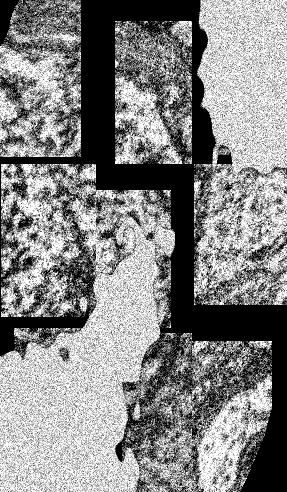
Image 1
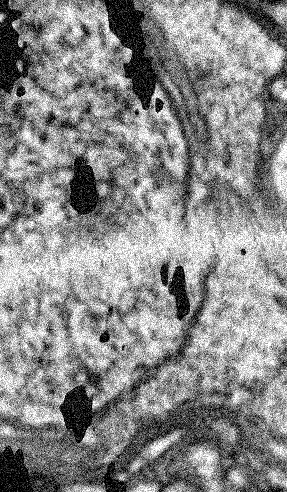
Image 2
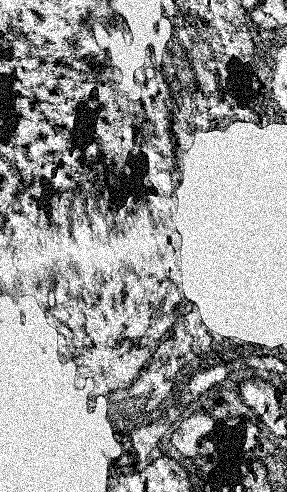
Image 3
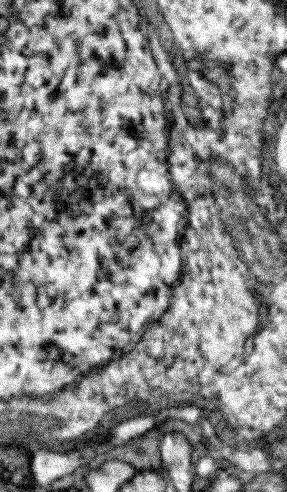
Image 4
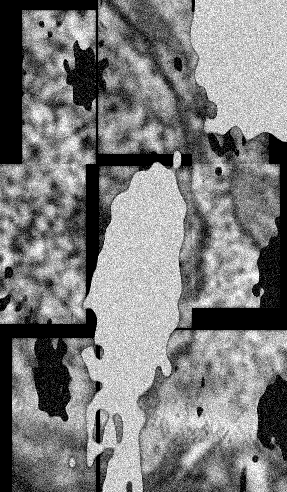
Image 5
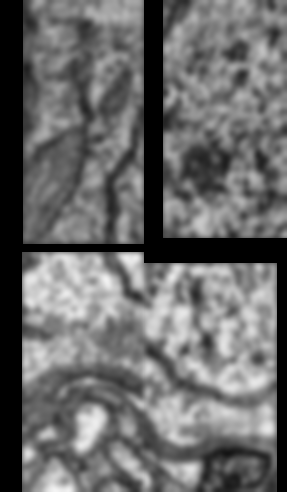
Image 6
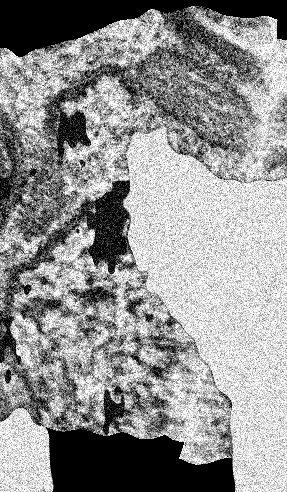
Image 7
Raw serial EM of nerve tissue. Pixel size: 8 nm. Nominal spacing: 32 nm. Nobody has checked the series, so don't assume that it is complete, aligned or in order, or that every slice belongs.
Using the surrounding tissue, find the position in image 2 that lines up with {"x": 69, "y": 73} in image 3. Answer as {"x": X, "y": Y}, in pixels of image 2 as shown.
{"x": 98, "y": 100}

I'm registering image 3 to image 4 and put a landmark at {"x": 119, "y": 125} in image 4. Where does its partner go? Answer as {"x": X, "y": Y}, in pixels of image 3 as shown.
{"x": 121, "y": 119}

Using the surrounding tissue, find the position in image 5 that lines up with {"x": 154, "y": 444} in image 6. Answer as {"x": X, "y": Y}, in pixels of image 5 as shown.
{"x": 161, "y": 477}

